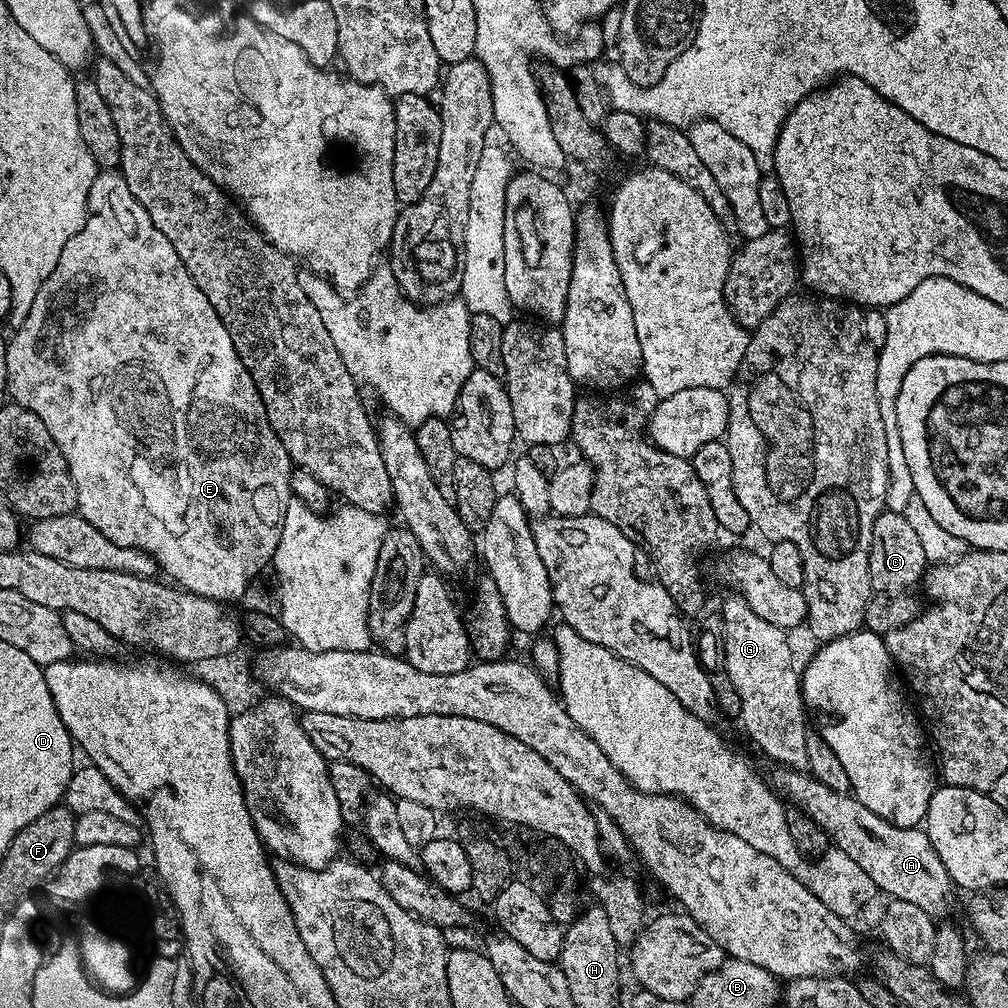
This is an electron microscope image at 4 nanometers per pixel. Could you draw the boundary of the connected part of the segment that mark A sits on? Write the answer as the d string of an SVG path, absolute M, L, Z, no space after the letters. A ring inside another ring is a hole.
M776 766L770 775L773 789L791 807L800 808L828 835L835 847L841 848L876 883L885 897L910 902L926 910L933 918L940 918L952 900L954 885L942 858L934 850L927 831L923 827L899 828L883 820L874 810L862 806L862 802L848 792L835 792L830 786L822 786L807 771Z

